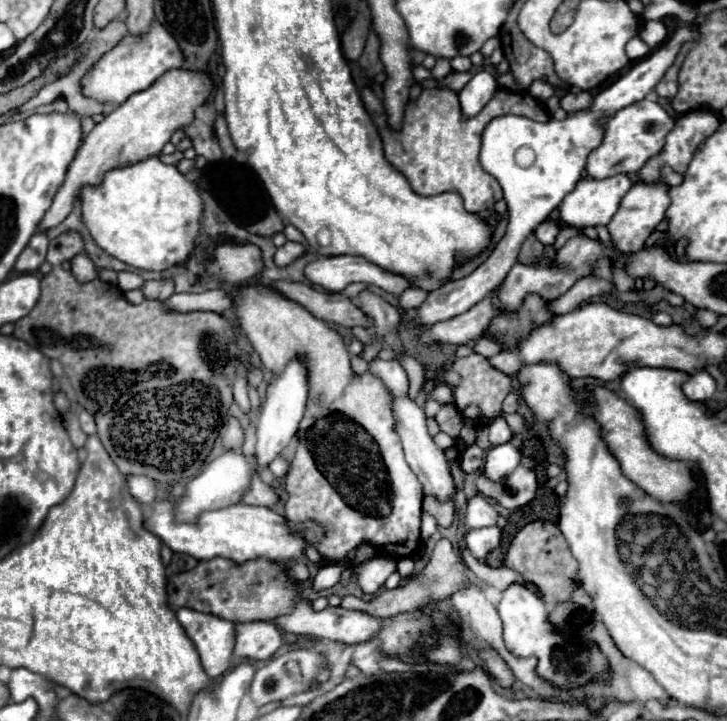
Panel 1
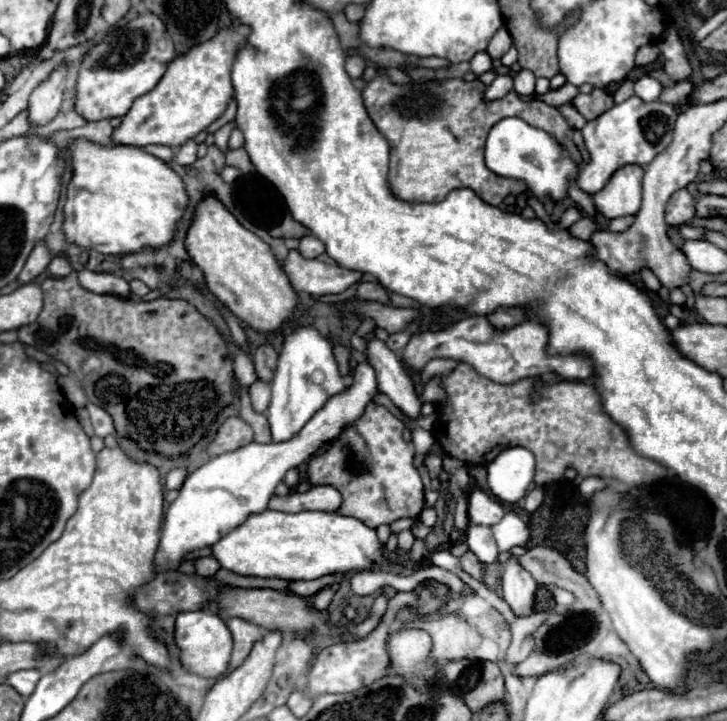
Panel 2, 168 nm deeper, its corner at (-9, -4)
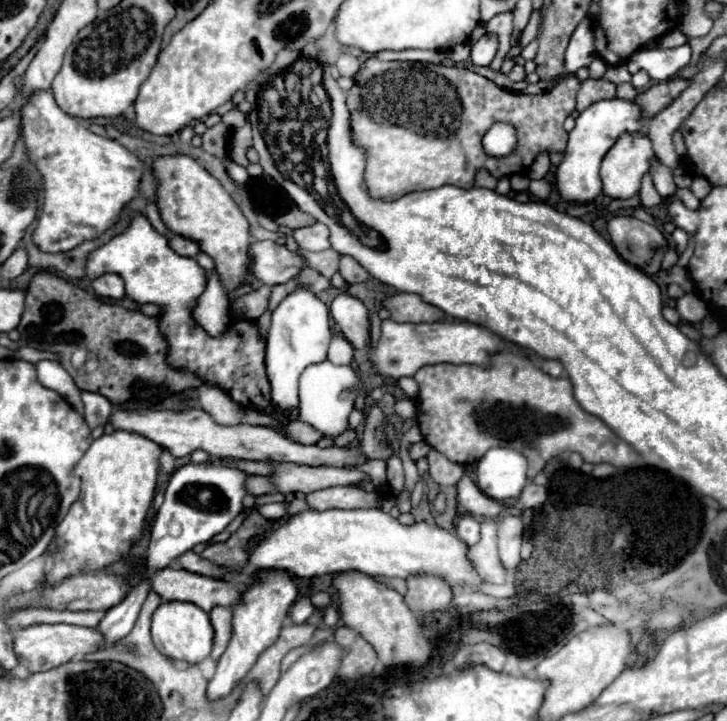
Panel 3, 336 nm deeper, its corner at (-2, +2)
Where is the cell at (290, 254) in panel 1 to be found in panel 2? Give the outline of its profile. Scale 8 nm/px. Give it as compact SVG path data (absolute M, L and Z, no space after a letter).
M308 235L308 237L302 237L302 239L300 239L298 251L300 251L304 257L314 259L314 257L322 255L322 253L326 251L326 247L324 247L324 243L322 243L316 235Z

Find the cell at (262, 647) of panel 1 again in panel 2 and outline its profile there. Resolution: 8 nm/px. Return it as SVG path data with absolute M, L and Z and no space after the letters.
M230 617L226 619L226 625L232 633L232 639L234 639L234 649L232 649L232 657L230 657L230 663L228 663L228 669L236 669L238 665L242 665L242 661L248 657L254 641L262 639L266 635L266 629L264 627L258 627L250 621L244 621L244 619L238 619L238 617Z

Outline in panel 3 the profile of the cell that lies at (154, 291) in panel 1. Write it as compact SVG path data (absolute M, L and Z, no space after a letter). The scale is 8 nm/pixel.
M179 235L169 237L169 245L177 255L183 255L183 257L195 257L199 253L199 245L195 241L189 241Z

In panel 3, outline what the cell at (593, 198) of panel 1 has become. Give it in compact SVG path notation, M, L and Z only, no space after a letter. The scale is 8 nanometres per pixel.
M625 133L609 149L601 165L603 193L613 199L631 199L639 193L641 179L655 157L645 133Z

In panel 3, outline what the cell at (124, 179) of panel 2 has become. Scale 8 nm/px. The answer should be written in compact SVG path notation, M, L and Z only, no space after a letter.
M51 91L35 93L25 105L21 135L45 185L43 211L33 233L33 241L41 251L71 251L103 235L115 227L123 207L139 195L143 161L115 139L95 135L79 125L75 117L63 113Z

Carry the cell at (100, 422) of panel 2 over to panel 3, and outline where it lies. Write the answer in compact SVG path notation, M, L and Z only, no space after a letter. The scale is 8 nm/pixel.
M81 393L81 399L85 403L85 421L91 429L103 425L113 411L113 405L99 393Z

